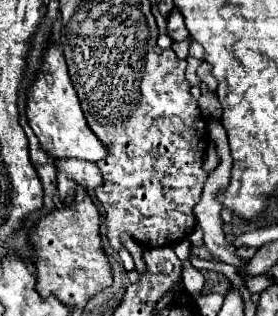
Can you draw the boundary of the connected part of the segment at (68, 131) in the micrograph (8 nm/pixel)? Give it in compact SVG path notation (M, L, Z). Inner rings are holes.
M50 37L48 46L41 58L41 68L35 74L35 82L27 90L27 120L33 128L35 136L39 138L41 148L51 154L53 158L75 156L89 162L99 162L107 156L107 148L95 138L91 128L85 122L85 116L79 106L79 98L71 84L67 64L59 44Z

